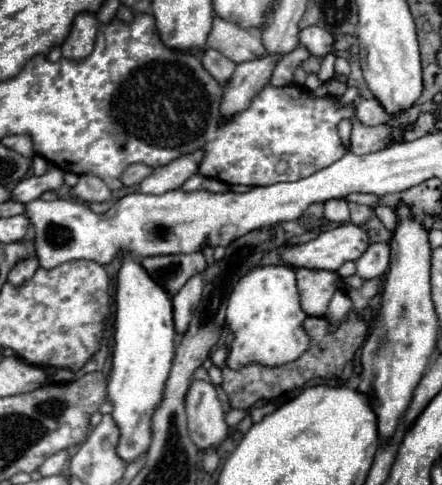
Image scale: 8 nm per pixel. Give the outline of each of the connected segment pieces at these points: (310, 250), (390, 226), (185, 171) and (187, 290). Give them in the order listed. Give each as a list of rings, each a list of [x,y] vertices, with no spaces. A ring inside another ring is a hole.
[[[343,224],[339,228],[321,232],[317,238],[287,246],[281,252],[281,260],[291,268],[319,268],[319,270],[339,270],[347,260],[357,260],[369,246],[367,232],[353,224]]]
[[[375,206],[375,214],[377,214],[377,218],[383,222],[383,226],[387,228],[387,230],[395,230],[395,226],[397,226],[397,214],[391,210],[391,208],[387,208],[387,206]]]
[[[197,150],[193,154],[187,154],[187,156],[173,160],[171,164],[159,166],[151,176],[147,176],[143,180],[143,184],[139,184],[139,192],[163,194],[163,192],[181,188],[193,174],[197,174],[201,158],[203,158],[203,152]]]
[[[203,274],[193,276],[175,296],[173,296],[173,322],[175,322],[175,332],[183,334],[191,322],[191,316],[195,308],[199,306],[203,292]]]

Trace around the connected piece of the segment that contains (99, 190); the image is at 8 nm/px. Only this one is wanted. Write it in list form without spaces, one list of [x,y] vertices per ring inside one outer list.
[[[81,174],[79,182],[71,188],[73,198],[87,198],[91,202],[109,202],[111,190],[95,174]]]

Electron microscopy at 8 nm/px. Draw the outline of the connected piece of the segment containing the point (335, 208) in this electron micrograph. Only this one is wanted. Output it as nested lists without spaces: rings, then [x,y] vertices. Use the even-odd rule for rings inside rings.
[[[327,200],[325,202],[325,218],[329,222],[349,222],[347,200]]]

